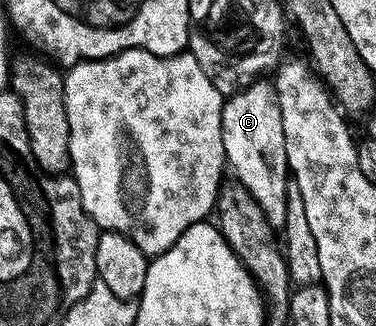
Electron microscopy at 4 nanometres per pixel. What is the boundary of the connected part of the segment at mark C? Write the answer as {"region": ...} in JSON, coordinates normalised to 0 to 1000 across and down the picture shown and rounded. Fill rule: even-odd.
{"region":[[[678,248],[646,267],[620,291],[604,294],[590,334],[590,445],[604,509],[622,534],[625,558],[641,561],[686,617],[707,678],[726,702],[753,699],[766,650],[766,564],[771,528],[761,494],[761,420],[750,411],[750,334],[739,322],[731,264],[721,252]]]}

